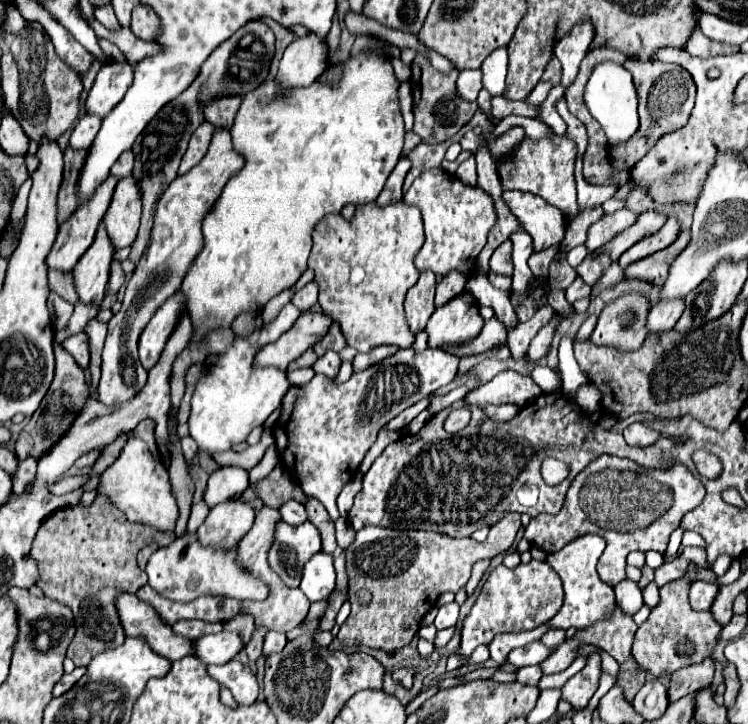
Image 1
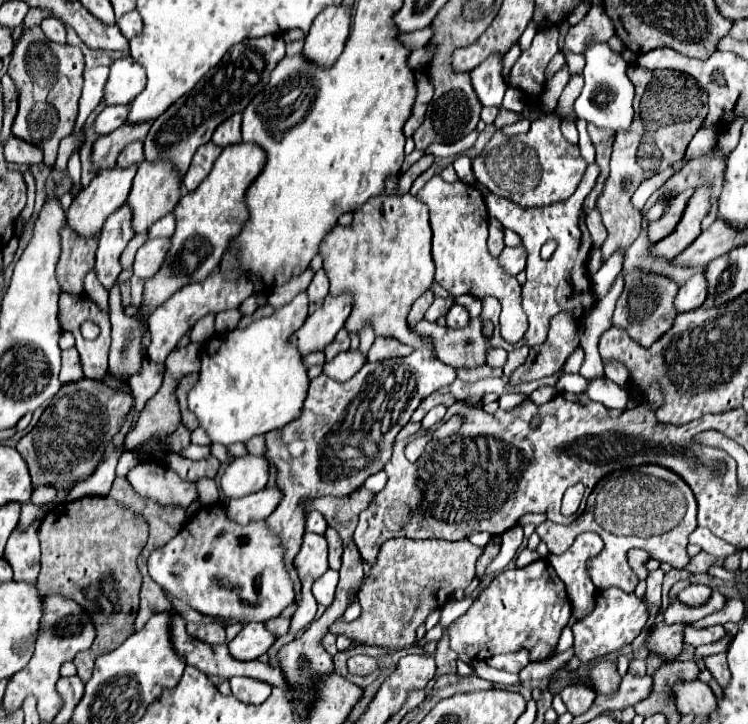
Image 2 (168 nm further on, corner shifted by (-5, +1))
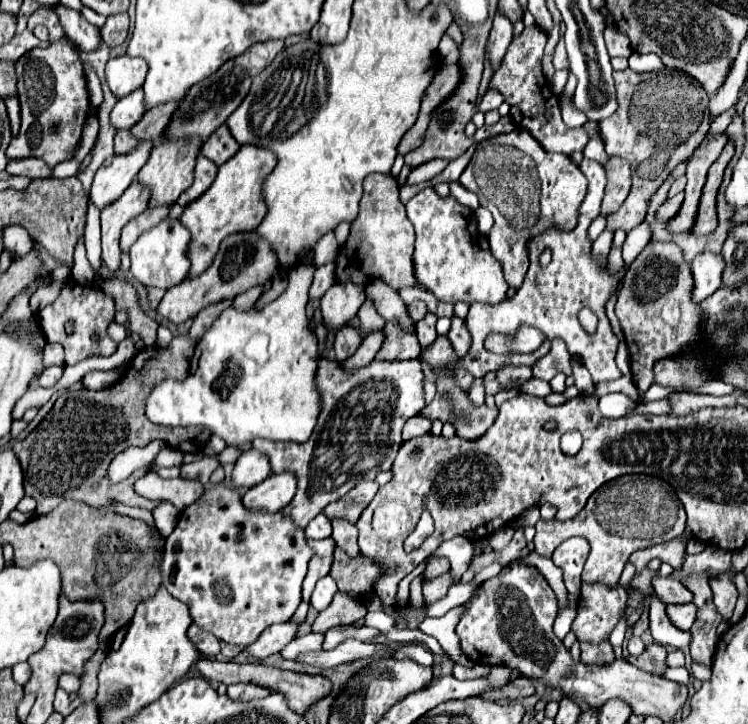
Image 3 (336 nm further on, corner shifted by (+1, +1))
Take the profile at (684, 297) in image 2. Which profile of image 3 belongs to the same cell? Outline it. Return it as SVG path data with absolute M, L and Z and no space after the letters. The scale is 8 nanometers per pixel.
M701 253L699 257L695 257L695 261L691 265L691 273L693 273L691 299L699 303L721 287L719 281L721 281L721 273L723 273L723 257L719 253L717 255Z

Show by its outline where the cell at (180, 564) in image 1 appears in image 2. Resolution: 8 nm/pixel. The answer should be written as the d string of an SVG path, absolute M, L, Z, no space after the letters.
M215 503L211 507L199 507L167 545L153 551L149 557L149 575L165 591L173 593L185 601L191 609L207 615L215 621L239 621L247 623L265 623L281 615L285 607L295 601L295 587L285 565L285 547L281 539L267 529L265 521L251 521L249 525L239 525L227 517L227 507Z

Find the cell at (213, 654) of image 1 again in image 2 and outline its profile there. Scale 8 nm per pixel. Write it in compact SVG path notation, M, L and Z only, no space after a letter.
M251 623L251 625L245 625L243 631L227 647L229 647L229 653L239 661L249 661L265 655L275 643L275 639L277 635L267 631L265 625Z

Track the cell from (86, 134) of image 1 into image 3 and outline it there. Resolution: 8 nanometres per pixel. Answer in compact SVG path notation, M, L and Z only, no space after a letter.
M137 89L131 95L117 101L117 105L109 113L109 121L115 129L129 129L131 125L135 125L135 121L139 121L143 113L145 113L143 91Z

